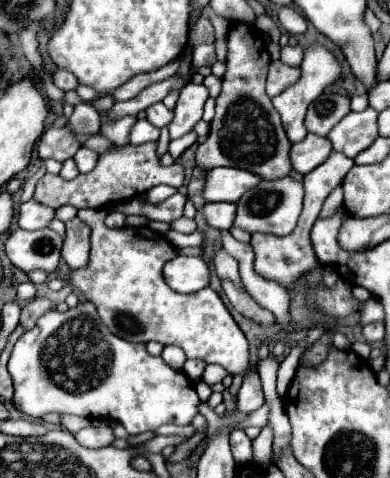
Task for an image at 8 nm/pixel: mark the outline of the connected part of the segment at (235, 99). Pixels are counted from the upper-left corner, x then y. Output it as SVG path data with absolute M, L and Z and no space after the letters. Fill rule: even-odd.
M235 22L229 30L227 72L223 76L223 88L217 98L211 132L197 148L197 166L209 170L217 166L247 168L249 172L259 174L263 180L277 180L291 172L291 144L281 126L279 112L265 92L267 70L271 64L267 44L261 34L253 32L259 30L241 22Z

